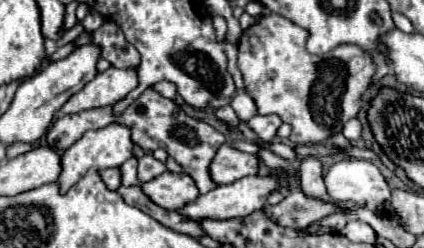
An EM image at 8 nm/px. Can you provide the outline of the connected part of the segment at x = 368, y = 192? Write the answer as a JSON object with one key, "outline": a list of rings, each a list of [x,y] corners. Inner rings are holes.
{"outline":[[[355,158],[335,162],[323,180],[333,200],[353,200],[377,212],[391,208],[391,188],[373,162]]]}

